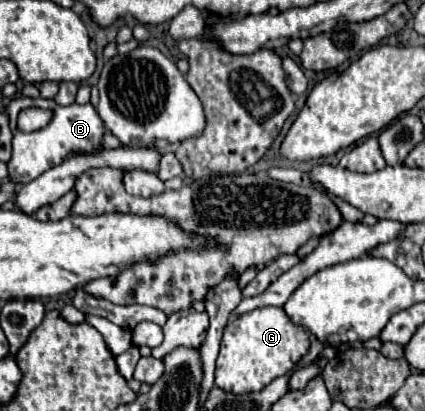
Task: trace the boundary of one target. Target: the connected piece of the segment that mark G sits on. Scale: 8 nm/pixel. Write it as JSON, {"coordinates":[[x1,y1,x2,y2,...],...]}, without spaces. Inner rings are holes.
{"coordinates":[[261,307,233,317,223,333,215,385,235,395,261,391,275,377,291,371,295,363,309,351,309,345,309,331,305,331,305,327,297,327,289,315,285,315,283,307]]}

